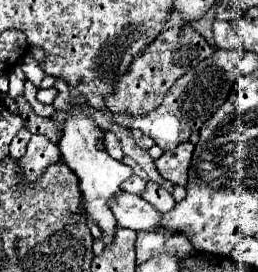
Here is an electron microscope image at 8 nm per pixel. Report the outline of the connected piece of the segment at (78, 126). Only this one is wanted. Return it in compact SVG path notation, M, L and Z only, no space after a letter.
M58 78L56 80L56 88L58 88L58 98L52 102L52 106L56 110L70 112L70 118L68 118L66 126L62 128L62 140L58 142L60 152L62 152L62 158L64 158L64 162L72 168L72 172L80 180L80 192L82 192L84 202L86 202L86 206L84 206L86 208L86 214L90 214L90 218L100 226L100 230L104 232L104 236L112 238L116 234L118 224L116 224L116 218L112 216L112 210L108 210L108 200L114 200L116 196L120 196L120 192L122 192L122 186L120 184L126 178L130 178L134 174L134 170L130 166L114 160L108 152L96 148L96 142L98 142L98 138L104 136L104 132L88 116L84 116L82 110L78 110L78 108L70 110L70 102L72 100L70 100L68 84L64 80Z

